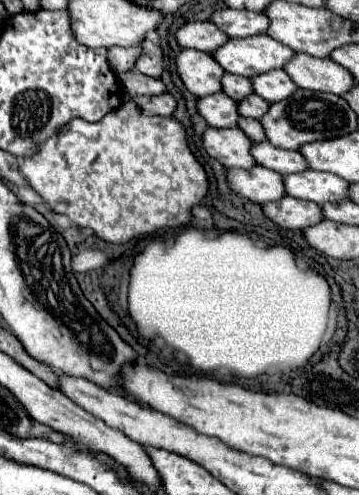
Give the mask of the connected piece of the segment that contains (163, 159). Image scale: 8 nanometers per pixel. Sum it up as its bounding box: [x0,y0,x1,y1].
[19,103,207,243]

